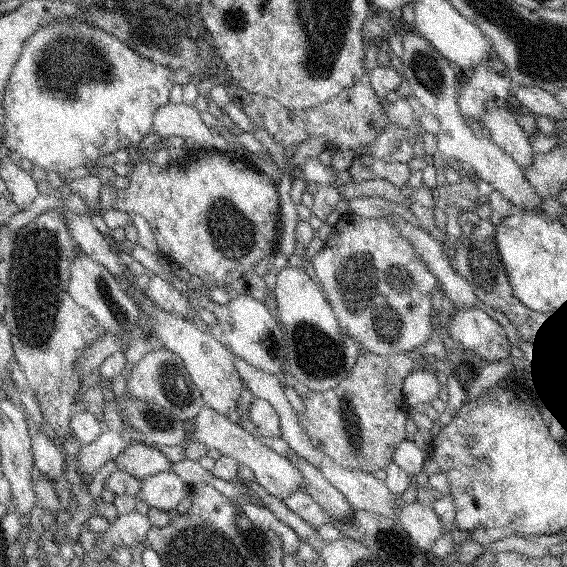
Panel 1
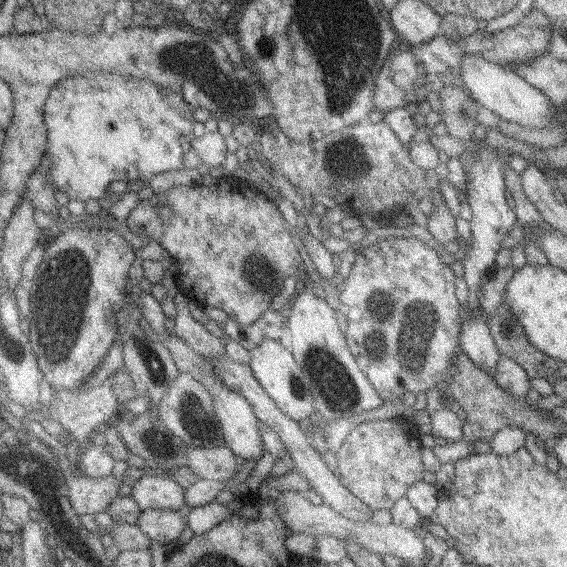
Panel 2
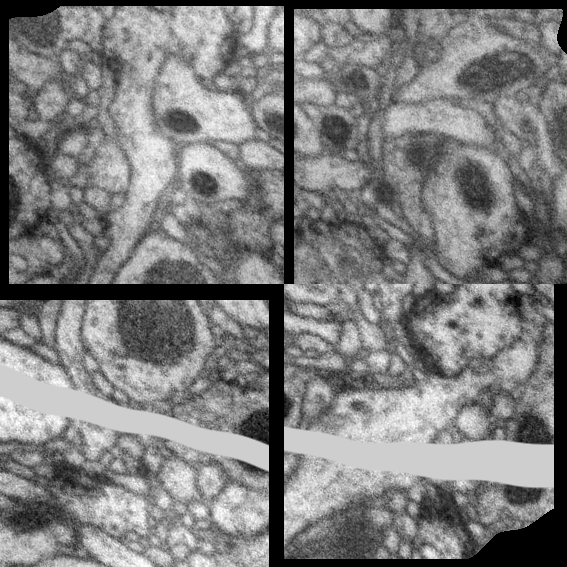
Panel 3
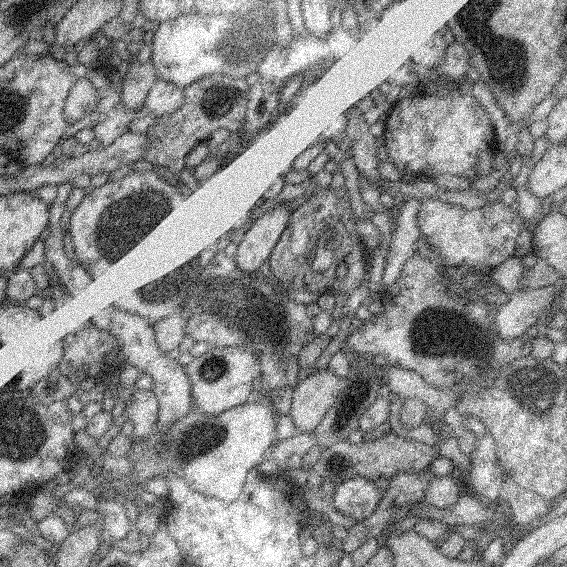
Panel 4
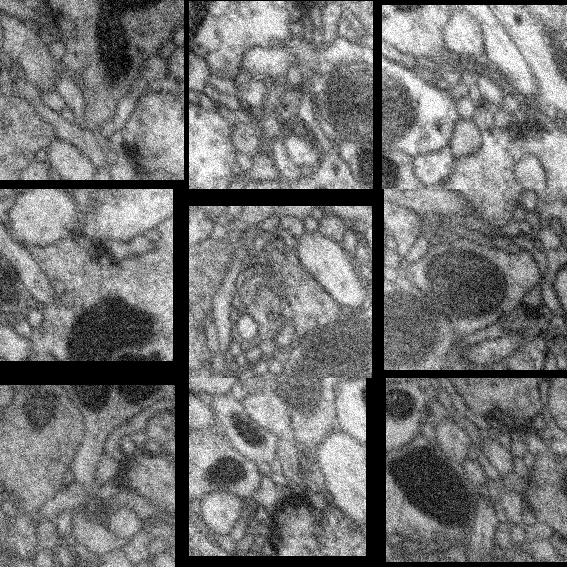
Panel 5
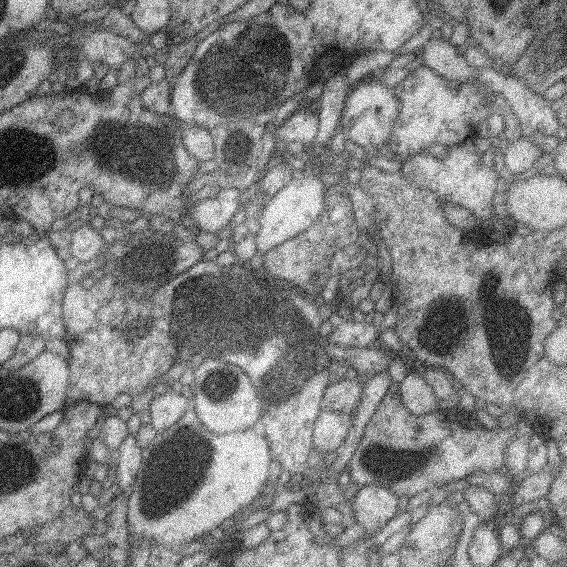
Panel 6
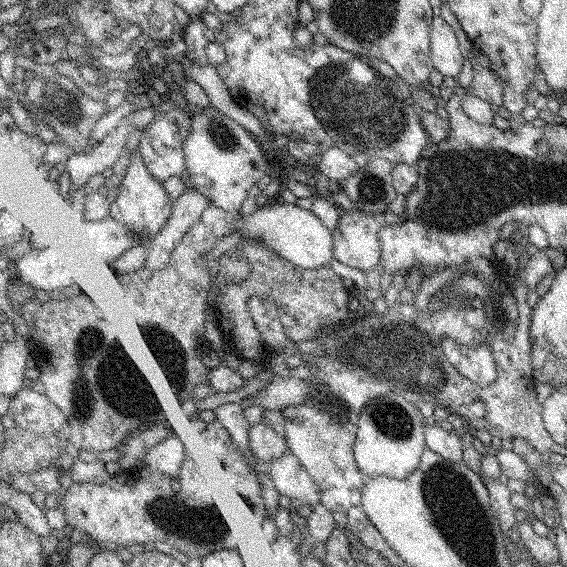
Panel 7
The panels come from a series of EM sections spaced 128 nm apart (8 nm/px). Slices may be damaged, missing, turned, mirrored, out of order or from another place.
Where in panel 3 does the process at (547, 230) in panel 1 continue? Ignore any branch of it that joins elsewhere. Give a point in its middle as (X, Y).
(6, 406)

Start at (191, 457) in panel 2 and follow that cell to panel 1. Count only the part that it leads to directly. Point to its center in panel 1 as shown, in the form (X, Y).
(277, 477)

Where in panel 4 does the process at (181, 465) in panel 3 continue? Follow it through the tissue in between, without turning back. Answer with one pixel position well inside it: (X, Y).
(141, 78)

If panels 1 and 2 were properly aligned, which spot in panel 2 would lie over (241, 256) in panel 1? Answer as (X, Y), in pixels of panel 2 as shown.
(260, 290)

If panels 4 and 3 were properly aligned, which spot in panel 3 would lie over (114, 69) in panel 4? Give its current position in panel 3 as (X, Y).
(171, 520)

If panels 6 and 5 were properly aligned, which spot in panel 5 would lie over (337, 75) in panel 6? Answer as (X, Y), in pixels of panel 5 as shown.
(275, 103)

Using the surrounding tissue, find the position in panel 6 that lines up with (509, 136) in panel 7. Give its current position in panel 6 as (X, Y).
(90, 105)

